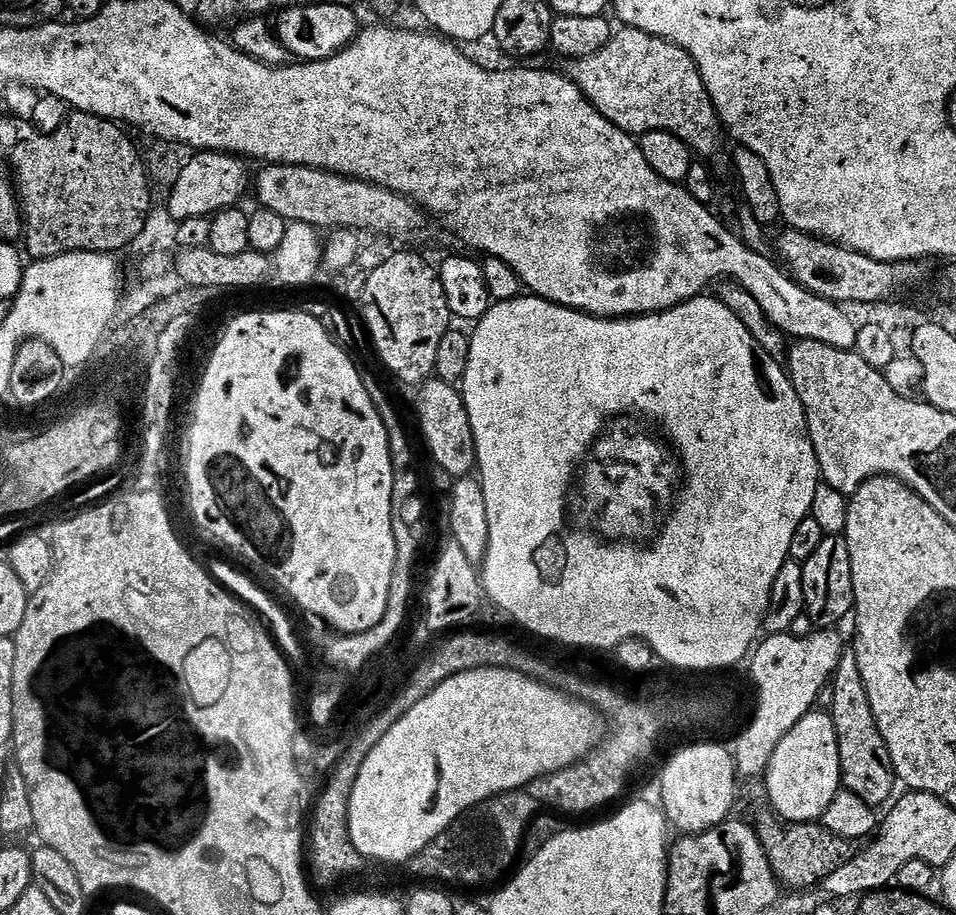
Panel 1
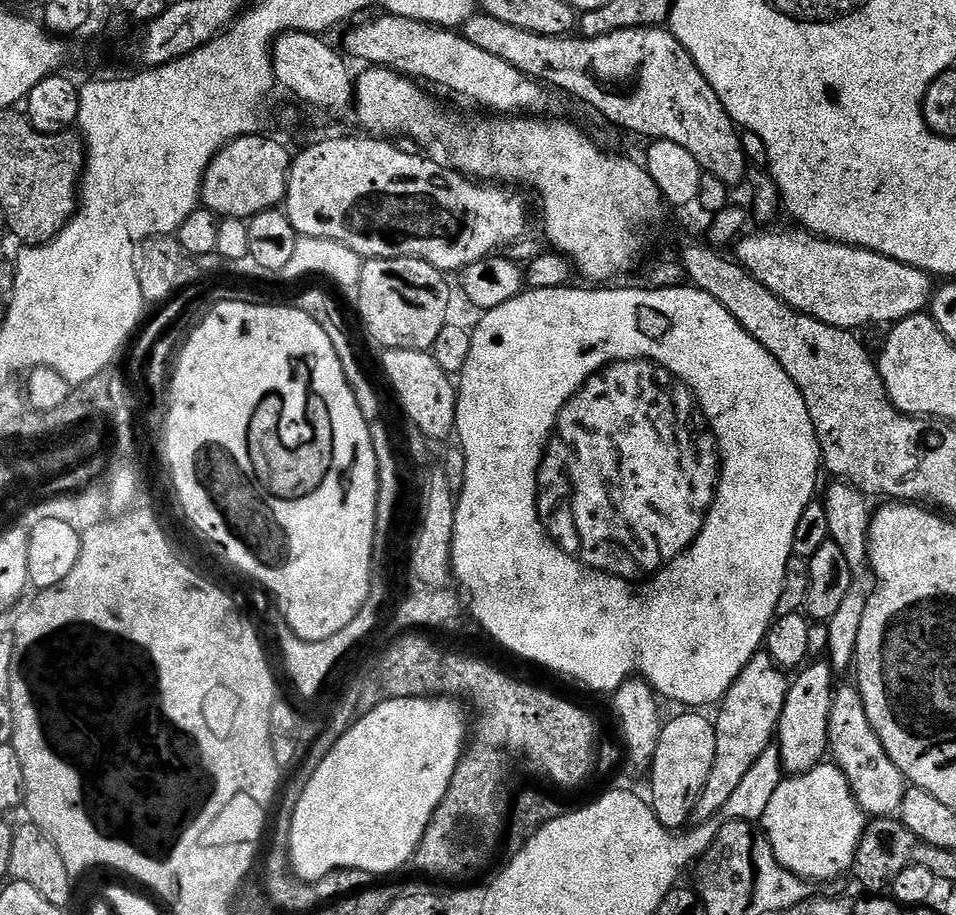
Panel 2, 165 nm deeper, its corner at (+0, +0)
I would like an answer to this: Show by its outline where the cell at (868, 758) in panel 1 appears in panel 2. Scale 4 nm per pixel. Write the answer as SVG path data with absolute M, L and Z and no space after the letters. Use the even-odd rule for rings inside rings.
M832 482L828 493L822 496L822 503L826 510L829 523L829 534L832 541L842 550L846 558L846 566L852 571L850 591L838 611L826 621L828 628L828 656L827 663L831 664L833 673L840 674L853 667L856 659L856 647L858 646L858 629L862 626L862 618L866 614L866 602L870 602L873 592L876 590L876 575L872 572L870 558L868 557L868 527L872 521L872 512L868 504L869 497L858 491L852 484Z

